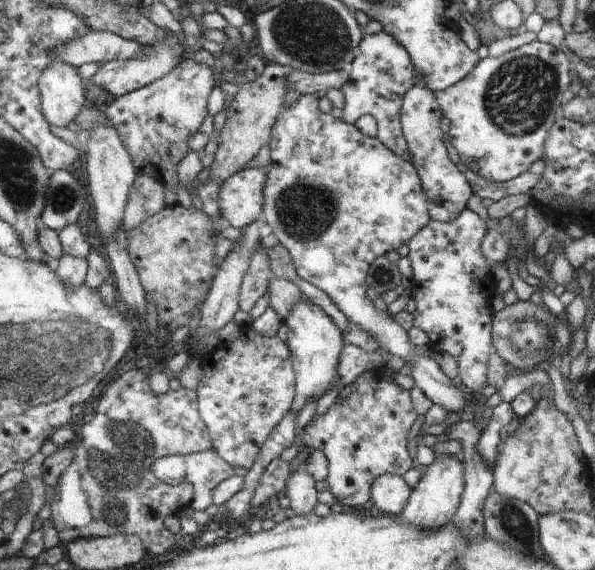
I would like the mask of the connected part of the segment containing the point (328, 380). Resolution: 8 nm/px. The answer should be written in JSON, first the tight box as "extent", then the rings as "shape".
{"extent":[284,298,346,415],"shape":[[[303,298],[291,309],[291,315],[284,320],[284,323],[289,328],[286,342],[291,350],[295,375],[298,377],[298,394],[295,395],[292,411],[295,415],[299,415],[309,401],[319,399],[330,389],[338,389],[335,383],[339,381],[337,375],[339,359],[346,343],[344,333],[335,320],[331,319],[322,307]]]}

